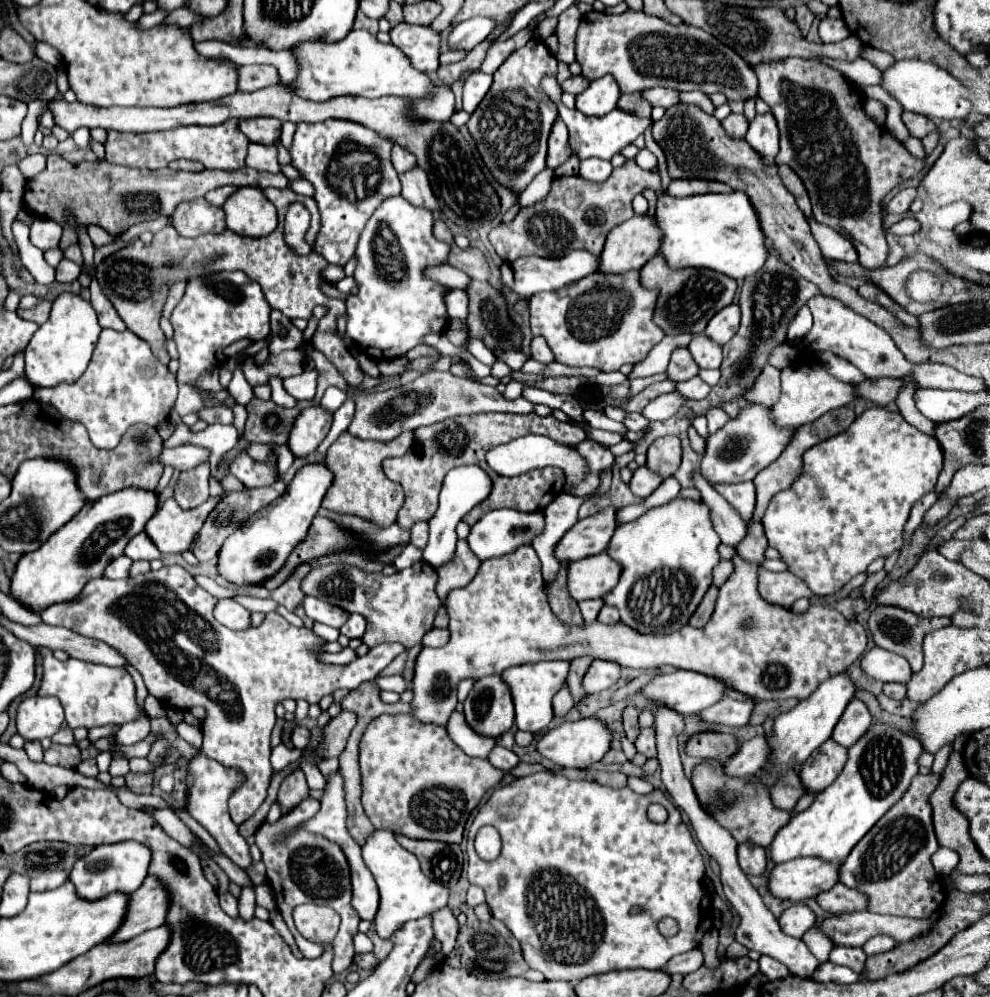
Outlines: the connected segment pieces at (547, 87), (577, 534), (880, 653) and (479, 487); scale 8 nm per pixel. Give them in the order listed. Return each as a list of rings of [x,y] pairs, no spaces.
[[[546,75],[542,79],[542,91],[550,97],[550,101],[556,103],[558,107],[558,115],[562,117],[562,121],[568,125],[568,131],[570,131],[570,145],[572,145],[572,151],[580,157],[580,159],[588,159],[588,157],[598,157],[598,159],[606,159],[610,161],[616,153],[620,153],[622,147],[630,145],[638,135],[642,135],[646,131],[648,125],[652,125],[652,119],[648,117],[638,117],[634,113],[626,113],[622,109],[614,109],[610,111],[608,115],[604,117],[590,117],[590,115],[584,115],[580,113],[578,109],[566,109],[560,101],[560,95],[562,95],[562,89],[556,81],[556,75]]]
[[[606,507],[600,513],[580,519],[558,543],[558,561],[578,561],[590,555],[606,551],[614,531],[616,531],[616,509]]]
[[[872,647],[862,655],[860,661],[862,661],[864,673],[882,683],[906,683],[912,677],[912,669],[908,661],[882,647]]]
[[[476,465],[456,467],[454,471],[450,471],[446,475],[444,485],[442,485],[442,493],[440,493],[440,507],[438,507],[436,515],[428,521],[430,523],[430,539],[424,549],[424,561],[428,565],[438,569],[440,565],[454,559],[454,551],[456,551],[456,531],[454,529],[456,529],[458,521],[462,521],[462,517],[474,507],[474,503],[480,503],[482,499],[488,497],[490,485],[492,485],[492,481],[486,475],[486,471],[482,471]]]

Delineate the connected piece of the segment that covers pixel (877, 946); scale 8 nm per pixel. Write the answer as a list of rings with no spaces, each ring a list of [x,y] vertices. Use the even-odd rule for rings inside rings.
[[[878,935],[878,937],[870,937],[866,943],[864,943],[864,953],[870,955],[870,953],[880,953],[880,951],[886,951],[886,949],[892,949],[896,945],[896,939],[888,937],[888,935]]]

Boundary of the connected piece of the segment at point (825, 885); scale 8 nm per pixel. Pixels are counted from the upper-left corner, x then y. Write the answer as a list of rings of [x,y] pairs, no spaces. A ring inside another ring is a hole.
[[[798,857],[786,863],[780,863],[772,869],[768,887],[778,899],[790,899],[790,901],[804,901],[810,897],[816,897],[822,891],[832,889],[838,883],[840,865],[832,861],[822,861],[820,857]]]

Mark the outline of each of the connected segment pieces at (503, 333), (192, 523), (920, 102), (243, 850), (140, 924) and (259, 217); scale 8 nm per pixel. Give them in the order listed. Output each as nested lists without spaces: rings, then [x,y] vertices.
[[[472,281],[466,289],[468,297],[470,297],[470,315],[468,315],[468,327],[470,327],[470,335],[476,339],[482,339],[484,345],[490,351],[496,349],[504,349],[504,351],[520,351],[522,349],[522,329],[520,325],[516,325],[510,317],[508,317],[508,303],[502,295],[502,291],[494,289],[488,281]]]
[[[210,497],[200,507],[184,511],[174,499],[168,499],[164,501],[162,509],[152,517],[152,521],[146,523],[144,531],[160,553],[182,553],[188,549],[192,537],[200,531],[208,513],[218,501],[220,499]]]
[[[896,61],[890,69],[884,71],[882,87],[900,101],[904,111],[920,113],[930,119],[964,119],[972,111],[972,93],[960,81],[956,81],[946,69],[924,63],[924,61]]]
[[[200,753],[196,759],[192,759],[188,764],[188,811],[190,815],[216,839],[220,851],[236,863],[240,869],[248,869],[252,865],[250,849],[246,839],[238,833],[238,827],[230,821],[228,815],[228,799],[230,793],[242,783],[242,775],[234,773],[232,769],[222,769],[216,761],[210,761],[204,753]]]
[[[148,875],[142,887],[132,893],[128,915],[110,941],[132,939],[148,929],[164,925],[168,907],[170,907],[170,895],[166,885],[156,875]]]
[[[242,187],[224,203],[226,225],[230,231],[244,237],[262,237],[276,229],[276,207],[258,187]]]

